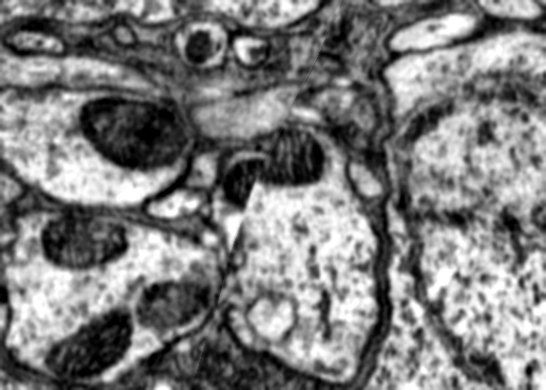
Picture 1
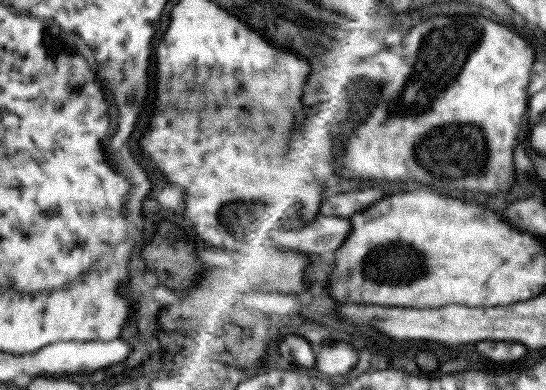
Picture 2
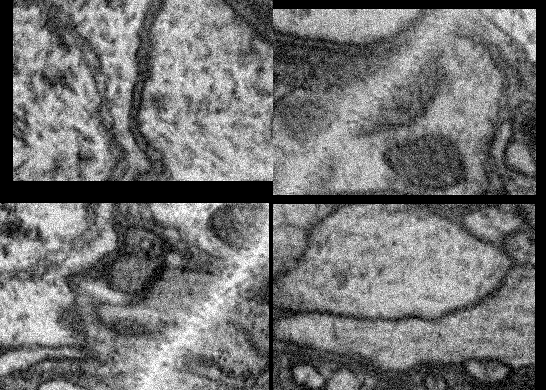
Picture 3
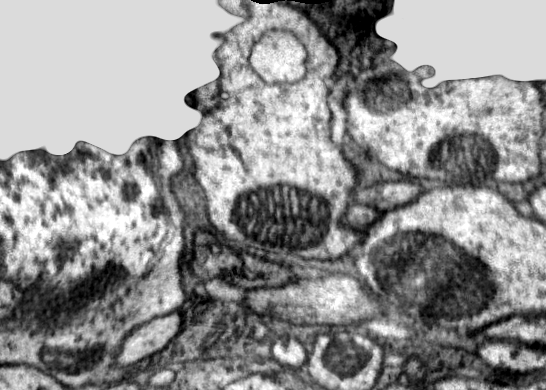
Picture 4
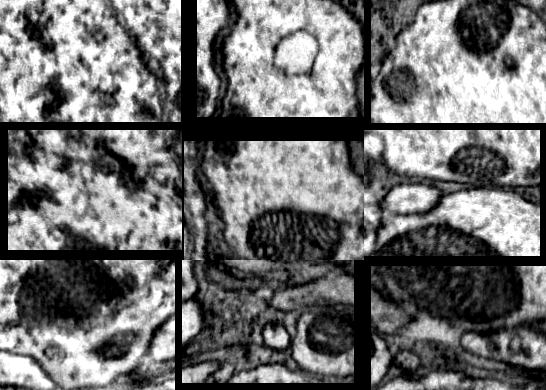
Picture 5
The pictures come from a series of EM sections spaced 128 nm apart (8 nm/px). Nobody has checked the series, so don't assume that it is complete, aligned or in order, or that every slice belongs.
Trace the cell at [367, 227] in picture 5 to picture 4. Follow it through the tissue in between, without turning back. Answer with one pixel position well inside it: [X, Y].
[363, 217]

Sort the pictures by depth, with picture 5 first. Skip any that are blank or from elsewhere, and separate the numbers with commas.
5, 4, 1, 2, 3

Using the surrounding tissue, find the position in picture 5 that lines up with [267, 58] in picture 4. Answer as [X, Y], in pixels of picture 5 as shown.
[285, 53]

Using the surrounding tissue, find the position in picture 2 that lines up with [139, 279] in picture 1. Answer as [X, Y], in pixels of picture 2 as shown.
[411, 115]

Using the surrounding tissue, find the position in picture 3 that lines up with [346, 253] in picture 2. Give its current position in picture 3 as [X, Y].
[338, 258]

